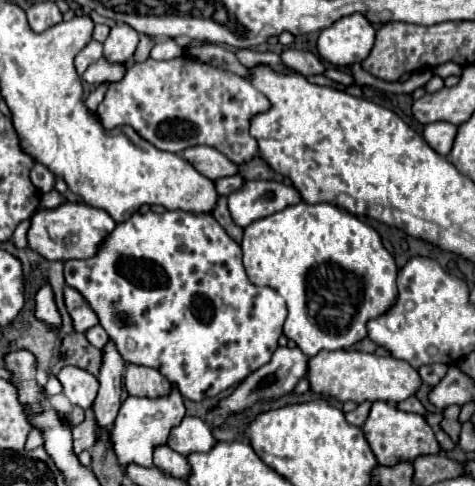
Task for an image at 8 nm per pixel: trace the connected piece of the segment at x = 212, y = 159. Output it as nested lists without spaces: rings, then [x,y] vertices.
[[[191,146],[185,148],[181,154],[197,172],[203,176],[217,180],[223,176],[233,176],[237,174],[237,164],[233,164],[229,158],[219,154],[219,150],[211,146]]]

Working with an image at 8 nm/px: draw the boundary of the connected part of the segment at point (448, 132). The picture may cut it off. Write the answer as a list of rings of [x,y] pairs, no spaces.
[[[433,122],[425,126],[423,138],[427,140],[427,144],[441,156],[447,156],[451,152],[453,140],[457,134],[457,126],[449,124],[449,122]]]

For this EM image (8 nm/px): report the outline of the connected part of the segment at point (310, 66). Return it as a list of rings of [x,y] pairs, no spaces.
[[[285,50],[281,54],[281,60],[287,68],[293,68],[303,76],[315,76],[325,72],[323,60],[309,50]]]

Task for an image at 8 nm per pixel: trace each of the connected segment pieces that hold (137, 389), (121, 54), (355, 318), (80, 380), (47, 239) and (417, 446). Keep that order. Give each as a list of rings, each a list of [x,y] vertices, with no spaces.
[[[127,364],[125,372],[125,388],[131,396],[149,396],[157,398],[159,394],[167,394],[171,390],[169,380],[159,374],[155,368],[147,366],[137,366],[137,364]]]
[[[117,24],[111,28],[111,34],[103,44],[103,56],[111,64],[127,62],[133,56],[137,42],[139,42],[139,36],[131,26]]]
[[[299,202],[275,212],[267,218],[255,220],[245,228],[243,236],[243,266],[255,286],[269,286],[279,290],[287,302],[287,320],[283,334],[291,338],[309,358],[321,350],[345,350],[367,336],[365,322],[383,314],[395,302],[395,274],[393,256],[383,248],[379,234],[357,220],[343,208],[333,204]]]
[[[63,366],[57,378],[63,386],[63,394],[69,398],[71,404],[81,406],[83,410],[93,404],[99,390],[99,380],[87,374],[87,370],[79,370],[77,366]]]
[[[63,202],[53,210],[37,210],[31,216],[31,226],[27,230],[29,248],[45,256],[47,260],[71,260],[71,258],[91,258],[99,242],[115,228],[113,218],[99,208],[87,204]]]
[[[373,402],[369,418],[363,424],[363,432],[377,462],[383,462],[383,466],[391,466],[391,462],[399,462],[399,458],[411,458],[413,462],[421,454],[437,454],[441,450],[431,426],[423,416],[403,412],[389,402]]]

